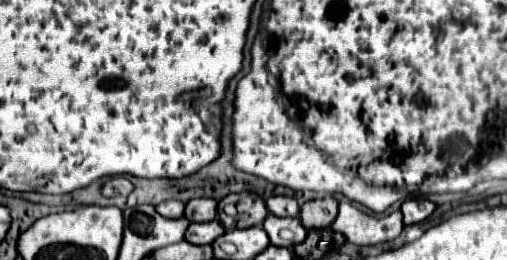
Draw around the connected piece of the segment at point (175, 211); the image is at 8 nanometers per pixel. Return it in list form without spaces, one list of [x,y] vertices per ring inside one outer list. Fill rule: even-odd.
[[[167,201],[167,203],[161,203],[155,207],[159,211],[159,215],[167,217],[167,219],[179,219],[183,217],[183,211],[185,211],[185,205],[179,203],[179,201]]]

